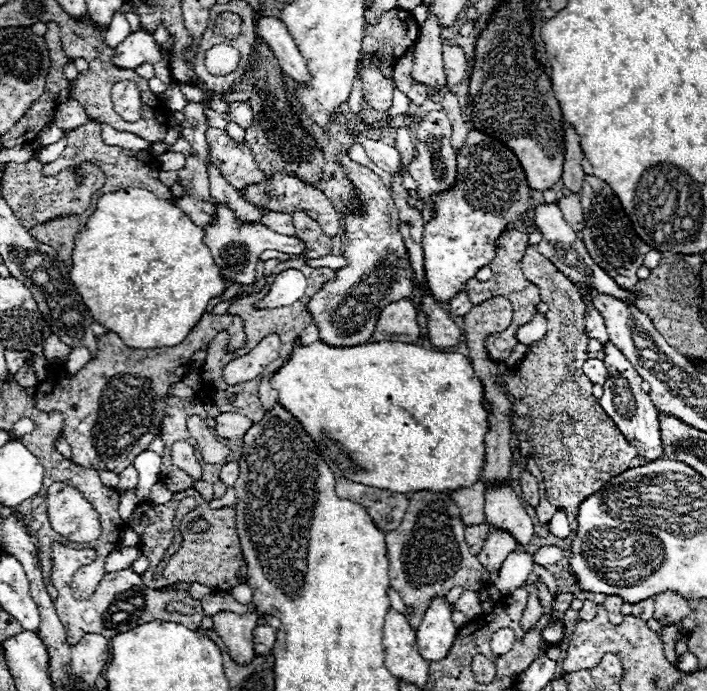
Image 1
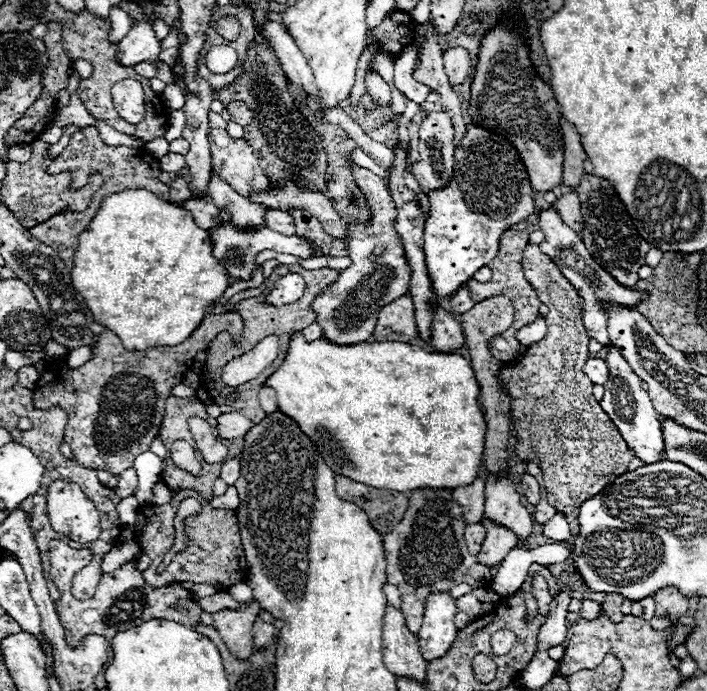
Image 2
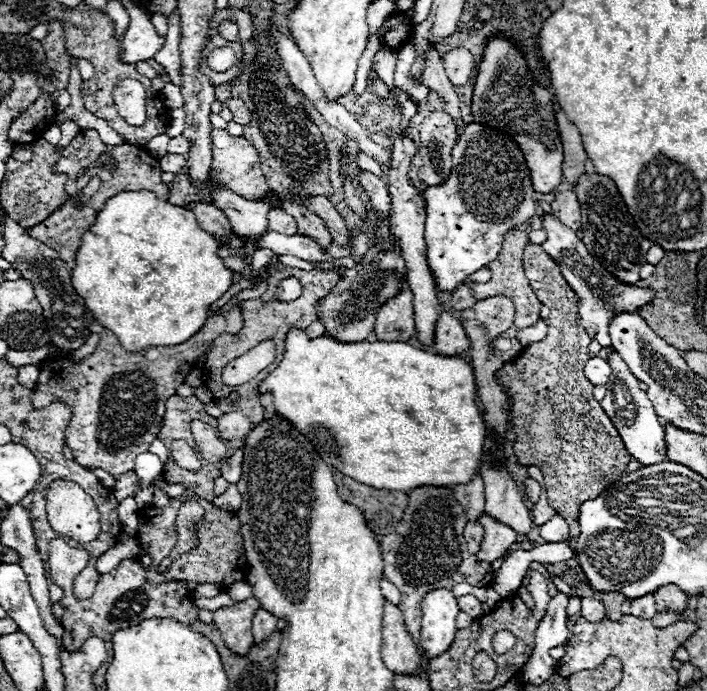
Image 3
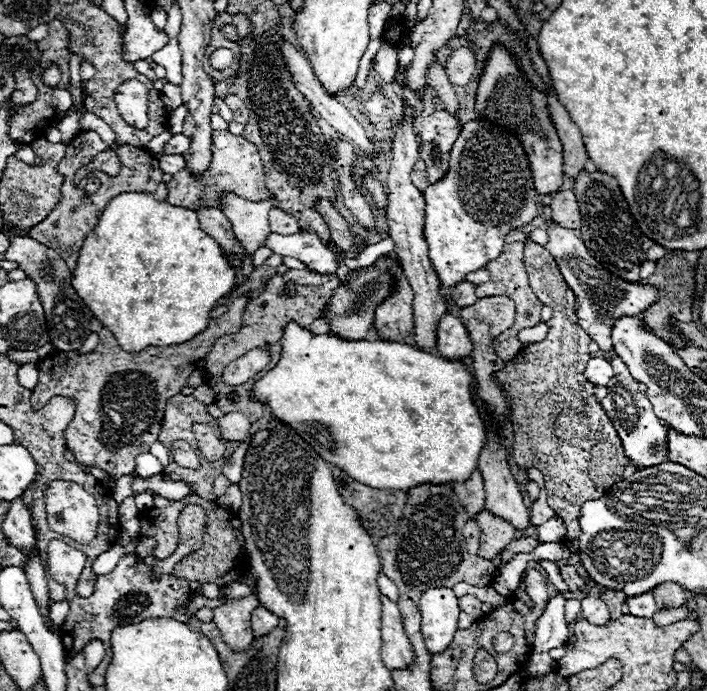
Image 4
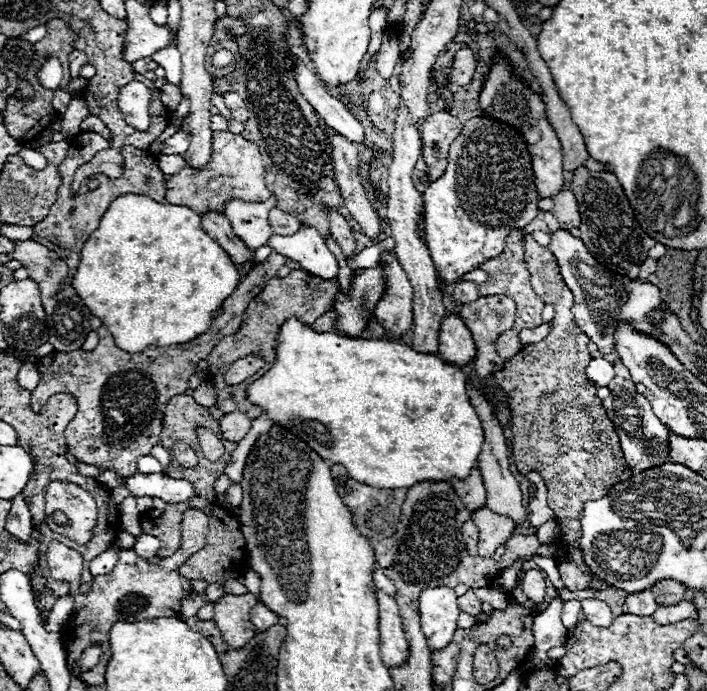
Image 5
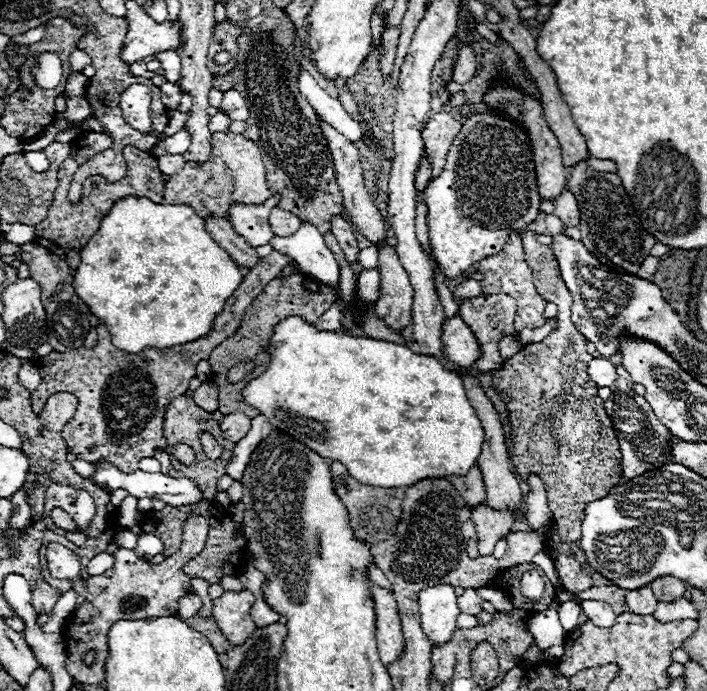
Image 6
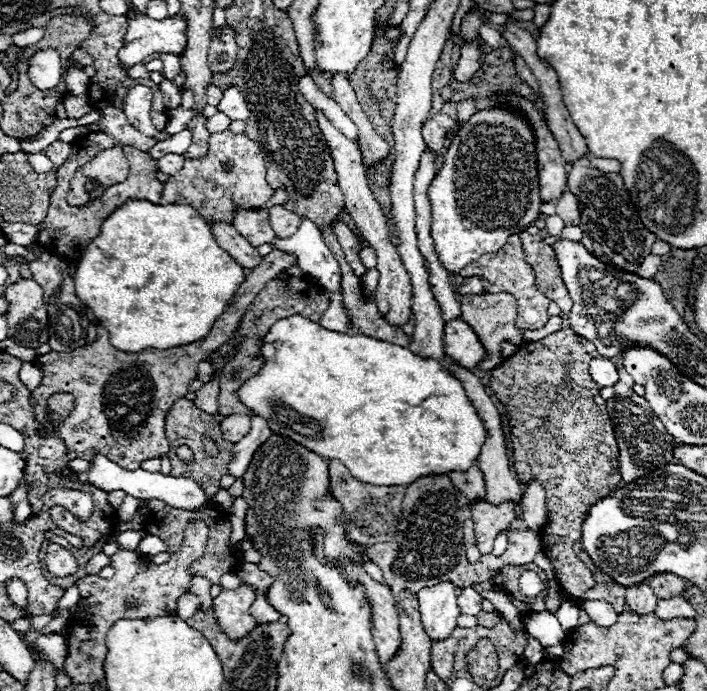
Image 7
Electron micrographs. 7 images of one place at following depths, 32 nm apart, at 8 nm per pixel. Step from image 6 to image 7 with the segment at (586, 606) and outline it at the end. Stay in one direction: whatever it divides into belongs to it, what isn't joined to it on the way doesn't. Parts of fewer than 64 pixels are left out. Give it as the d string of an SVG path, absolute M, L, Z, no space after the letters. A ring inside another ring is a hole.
M588 600L584 602L584 610L588 612L590 620L598 626L612 626L618 620L618 614L610 602L604 600Z

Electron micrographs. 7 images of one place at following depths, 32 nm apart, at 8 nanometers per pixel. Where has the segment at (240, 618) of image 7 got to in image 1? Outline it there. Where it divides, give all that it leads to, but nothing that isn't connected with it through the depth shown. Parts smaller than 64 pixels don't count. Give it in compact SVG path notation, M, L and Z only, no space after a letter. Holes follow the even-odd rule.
M218 612L214 614L214 630L226 644L230 656L234 660L250 662L254 656L252 640L254 640L254 626L258 622L258 612Z

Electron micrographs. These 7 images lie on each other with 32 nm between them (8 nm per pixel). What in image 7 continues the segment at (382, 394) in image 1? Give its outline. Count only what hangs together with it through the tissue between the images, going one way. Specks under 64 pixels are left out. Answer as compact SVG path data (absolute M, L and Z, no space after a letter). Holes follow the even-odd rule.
M300 314L282 318L278 324L274 324L270 328L270 332L264 336L264 344L260 346L258 356L262 354L264 358L264 366L262 370L248 378L236 392L238 392L238 400L242 400L242 404L246 404L248 410L254 412L254 416L262 416L268 422L268 428L278 434L278 436L288 436L294 442L302 444L304 448L310 448L314 454L322 456L322 458L338 458L342 460L342 464L346 464L346 468L352 472L354 478L368 482L368 484L378 484L378 486L390 486L390 484L398 484L398 486L408 486L414 480L428 476L428 474L448 474L454 470L466 470L470 468L470 464L474 462L474 458L480 454L480 446L486 438L486 430L482 426L480 416L476 414L472 402L466 398L466 392L460 384L458 378L454 378L448 370L444 370L440 366L440 362L432 360L432 358L420 358L416 354L412 354L408 348L390 344L386 340L378 340L378 338L370 338L366 334L342 334L342 332L332 332L328 328L322 328L318 322L312 322Z

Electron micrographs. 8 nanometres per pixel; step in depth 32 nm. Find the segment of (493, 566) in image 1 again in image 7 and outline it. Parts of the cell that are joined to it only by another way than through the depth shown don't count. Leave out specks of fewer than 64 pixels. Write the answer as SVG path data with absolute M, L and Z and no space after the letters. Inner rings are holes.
M478 500L470 504L470 510L476 524L476 546L482 554L490 554L496 534L510 528L510 522L516 518L516 504L504 502L500 506L492 506L486 500Z

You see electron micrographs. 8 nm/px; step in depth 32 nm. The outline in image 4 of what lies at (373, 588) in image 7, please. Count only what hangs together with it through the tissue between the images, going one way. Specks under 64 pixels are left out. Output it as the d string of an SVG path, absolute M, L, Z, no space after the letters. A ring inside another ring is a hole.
M380 596L382 602L382 618L380 618L380 634L382 634L382 662L386 668L406 668L412 662L412 644L404 632L402 616L398 604L388 596Z

